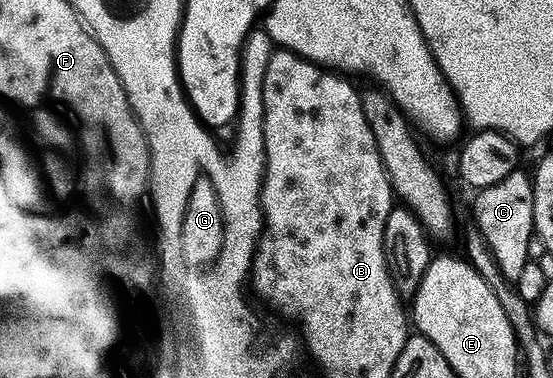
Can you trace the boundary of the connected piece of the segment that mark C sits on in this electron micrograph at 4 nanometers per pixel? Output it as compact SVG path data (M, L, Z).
M520 169L495 187L480 190L475 201L476 226L497 257L502 274L513 283L519 282L525 267L531 263L531 243L536 236L534 180L525 173Z

